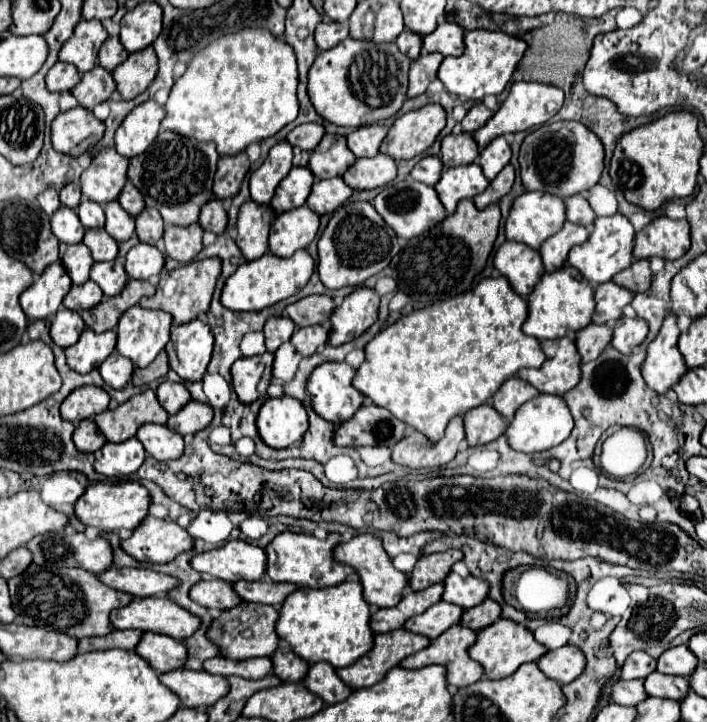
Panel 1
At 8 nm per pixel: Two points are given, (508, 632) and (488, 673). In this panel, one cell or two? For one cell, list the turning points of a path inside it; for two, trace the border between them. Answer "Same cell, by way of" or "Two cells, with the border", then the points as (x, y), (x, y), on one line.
Same cell, by way of (498, 645)

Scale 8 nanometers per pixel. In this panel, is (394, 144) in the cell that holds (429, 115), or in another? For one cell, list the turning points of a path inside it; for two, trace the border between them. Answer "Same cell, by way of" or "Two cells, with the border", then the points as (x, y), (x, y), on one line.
Same cell, by way of (413, 128)

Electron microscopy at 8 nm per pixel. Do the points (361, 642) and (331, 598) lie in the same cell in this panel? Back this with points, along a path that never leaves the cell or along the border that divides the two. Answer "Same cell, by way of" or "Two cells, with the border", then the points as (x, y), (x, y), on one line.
Same cell, by way of (355, 641), (352, 631)

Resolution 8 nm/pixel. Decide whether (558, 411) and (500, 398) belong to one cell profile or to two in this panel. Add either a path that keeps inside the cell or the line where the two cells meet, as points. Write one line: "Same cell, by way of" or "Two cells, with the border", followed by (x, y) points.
Two cells, with the border (511, 421), (515, 418), (515, 413), (524, 404), (527, 404), (531, 399), (535, 399), (540, 394)

